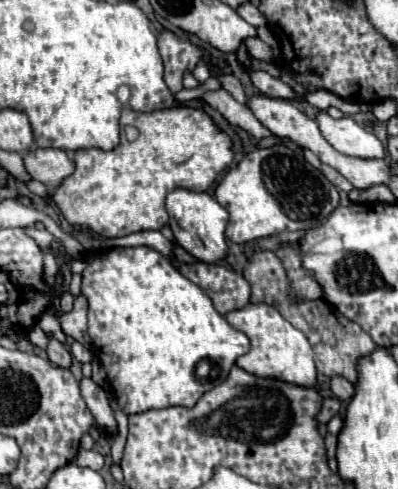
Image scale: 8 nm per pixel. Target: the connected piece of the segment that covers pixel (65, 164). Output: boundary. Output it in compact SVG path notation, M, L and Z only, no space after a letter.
M34 149L24 157L24 167L32 179L42 181L50 191L74 171L70 155L62 149Z

